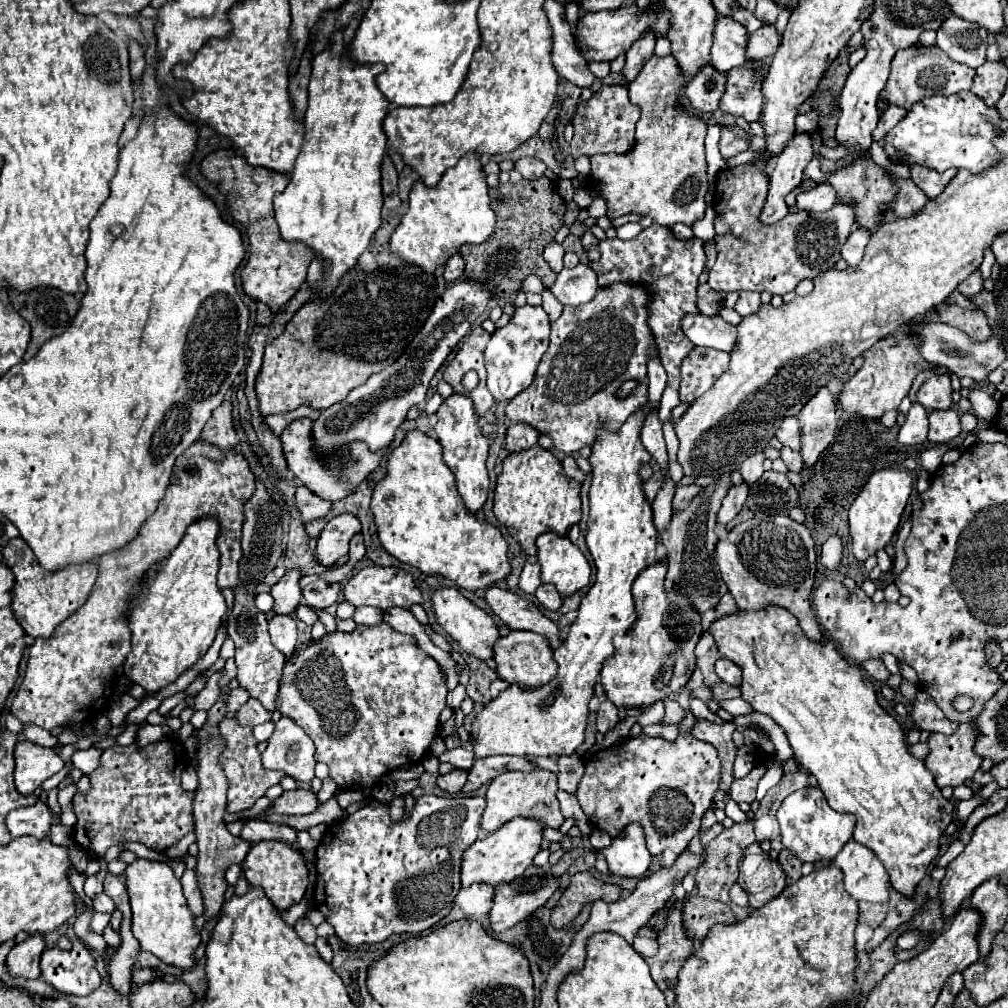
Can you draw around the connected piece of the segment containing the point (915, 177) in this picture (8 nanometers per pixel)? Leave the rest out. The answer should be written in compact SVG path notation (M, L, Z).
M908 166L912 172L912 182L928 196L928 198L936 198L942 194L942 190L946 188L946 184L956 176L956 170L946 170L946 172L936 172L932 168L926 166Z

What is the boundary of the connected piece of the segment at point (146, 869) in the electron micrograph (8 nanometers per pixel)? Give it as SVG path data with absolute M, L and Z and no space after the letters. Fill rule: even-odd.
M138 858L126 872L126 886L132 904L132 934L140 942L142 950L152 952L158 960L180 970L192 970L196 964L194 952L200 944L200 934L194 926L194 916L182 894L180 880L164 864Z

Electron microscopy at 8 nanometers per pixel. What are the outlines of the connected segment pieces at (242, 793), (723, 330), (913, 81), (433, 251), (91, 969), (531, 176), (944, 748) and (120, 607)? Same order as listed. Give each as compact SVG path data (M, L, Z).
M224 718L220 722L220 734L226 740L228 748L222 754L222 768L226 772L228 778L228 812L242 812L254 806L254 802L258 798L262 798L266 794L266 790L274 784L280 784L280 780L286 776L284 772L274 772L274 770L266 770L260 762L260 752L258 752L258 742L254 740L252 728L250 726L240 726L234 718Z
M704 314L684 316L682 330L696 346L716 348L728 354L734 350L734 344L738 342L736 326L724 322L720 316L712 316L712 318Z
M914 44L906 50L898 50L896 56L892 58L892 72L890 72L888 84L882 90L880 98L888 100L890 104L896 104L896 106L902 106L902 108L910 110L912 104L918 102L920 98L948 96L948 94L956 94L956 92L962 92L962 90L970 90L972 78L974 78L972 68L950 60L946 56L946 52L942 52L938 46L926 48L926 46Z
M468 152L462 156L458 166L444 172L434 188L428 188L422 180L414 182L408 212L402 216L390 238L390 250L408 264L416 264L432 274L440 264L446 264L446 260L456 254L462 244L482 244L482 240L494 232L494 224L496 220L494 210L490 208L482 162L474 156L474 152Z
M74 942L70 950L46 948L40 968L42 978L62 994L88 996L102 984L96 960L82 942Z
M520 158L516 162L516 170L522 174L522 178L526 180L538 180L544 176L546 164L540 162L538 158Z
M960 724L952 736L930 734L930 756L926 758L926 768L936 774L936 784L960 786L966 778L972 778L980 768L982 758L974 752L978 730L970 724Z
M196 440L184 454L186 456L180 456L174 464L174 472L172 472L166 496L160 500L156 512L142 524L138 536L124 548L98 558L100 574L98 574L98 580L96 580L86 604L82 608L78 608L72 616L68 616L68 620L64 620L48 640L36 640L34 646L30 648L26 676L24 676L20 690L10 706L10 712L22 724L36 724L40 728L50 730L50 728L62 726L66 722L92 720L94 716L98 716L102 712L102 708L108 702L110 688L114 686L110 676L116 676L116 670L124 664L126 654L130 652L130 628L128 628L126 616L124 616L128 598L134 592L134 588L138 586L136 582L140 582L140 578L144 576L148 566L154 564L156 560L168 556L168 552L178 546L178 540L182 540L186 528L192 522L196 522L198 518L212 514L218 518L220 528L222 528L220 540L218 540L218 548L220 548L218 586L234 588L238 584L238 560L242 558L240 540L242 540L242 522L244 522L242 508L244 508L246 500L254 494L256 478L248 466L246 458L238 450L218 450L214 444Z

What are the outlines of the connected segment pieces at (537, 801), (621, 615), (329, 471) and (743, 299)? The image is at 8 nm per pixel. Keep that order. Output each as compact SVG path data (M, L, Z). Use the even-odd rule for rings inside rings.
M536 768L532 774L522 774L522 772L504 772L496 776L486 790L486 810L480 820L480 828L486 834L496 832L500 826L510 822L516 816L524 818L536 818L544 822L548 828L560 828L564 822L564 816L560 812L560 804L556 800L556 774Z
M648 402L644 408L630 414L618 432L598 432L590 456L594 478L590 486L590 518L586 530L586 544L596 564L596 582L582 598L578 618L572 622L568 638L558 650L554 650L558 676L546 686L534 690L508 686L476 714L470 730L470 742L478 760L494 754L534 758L568 756L582 744L588 720L588 700L594 694L602 662L614 654L612 638L626 634L630 624L636 620L630 592L632 582L644 568L656 562L652 504L644 498L644 480L640 478L640 466L648 464L652 458L640 442L640 430L654 408L658 406Z
M302 418L302 420L294 420L282 434L280 434L280 440L282 440L282 448L284 448L284 454L286 454L286 460L288 460L288 468L294 472L294 476L308 488L312 490L316 496L324 498L324 500L330 500L330 502L336 502L336 500L344 500L348 498L350 494L354 494L354 490L358 488L358 484L362 484L362 480L366 480L378 466L380 466L380 460L386 452L384 450L378 450L378 452L370 452L366 448L364 442L354 442L354 444L348 444L342 452L348 454L354 462L354 466L348 466L344 464L342 468L336 466L336 464L328 464L324 468L324 460L318 458L316 450L314 450L314 442L312 442L312 420L310 418Z
M740 292L740 298L734 306L734 310L744 318L744 316L750 316L754 312L758 312L760 308L760 294L758 292Z

